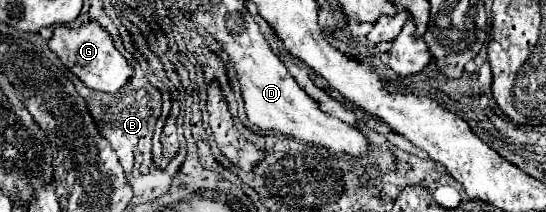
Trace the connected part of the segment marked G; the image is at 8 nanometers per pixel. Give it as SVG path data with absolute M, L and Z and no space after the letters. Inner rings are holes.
M95 20L81 24L79 28L57 26L53 30L53 38L49 40L49 48L61 58L61 62L73 70L73 74L83 80L89 88L101 92L117 92L133 74L133 68L125 60L125 56L115 48L111 34Z

